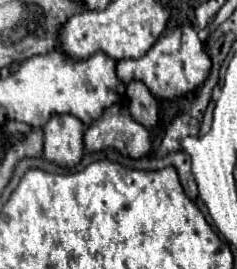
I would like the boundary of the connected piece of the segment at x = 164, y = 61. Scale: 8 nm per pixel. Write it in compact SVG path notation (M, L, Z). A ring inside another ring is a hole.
M176 26L138 60L120 60L118 62L118 78L122 82L142 80L148 90L158 98L178 98L186 92L194 92L202 80L206 80L206 72L210 70L210 58L204 52L204 44L200 42L196 30L192 26Z

